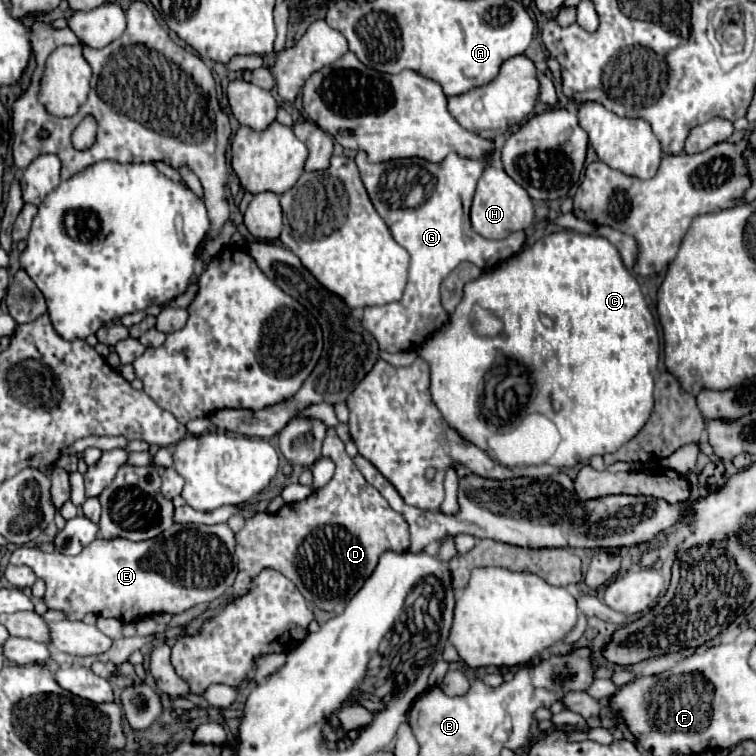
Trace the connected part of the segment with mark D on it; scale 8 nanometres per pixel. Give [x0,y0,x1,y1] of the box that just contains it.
[232,427,410,611]

